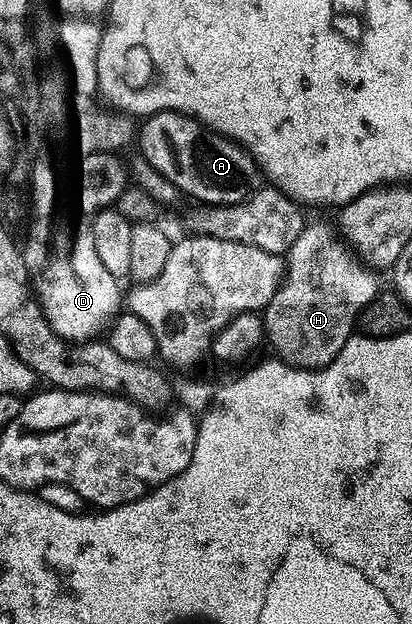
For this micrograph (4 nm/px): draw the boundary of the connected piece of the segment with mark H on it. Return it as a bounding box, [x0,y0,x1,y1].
[262,224,380,369]

